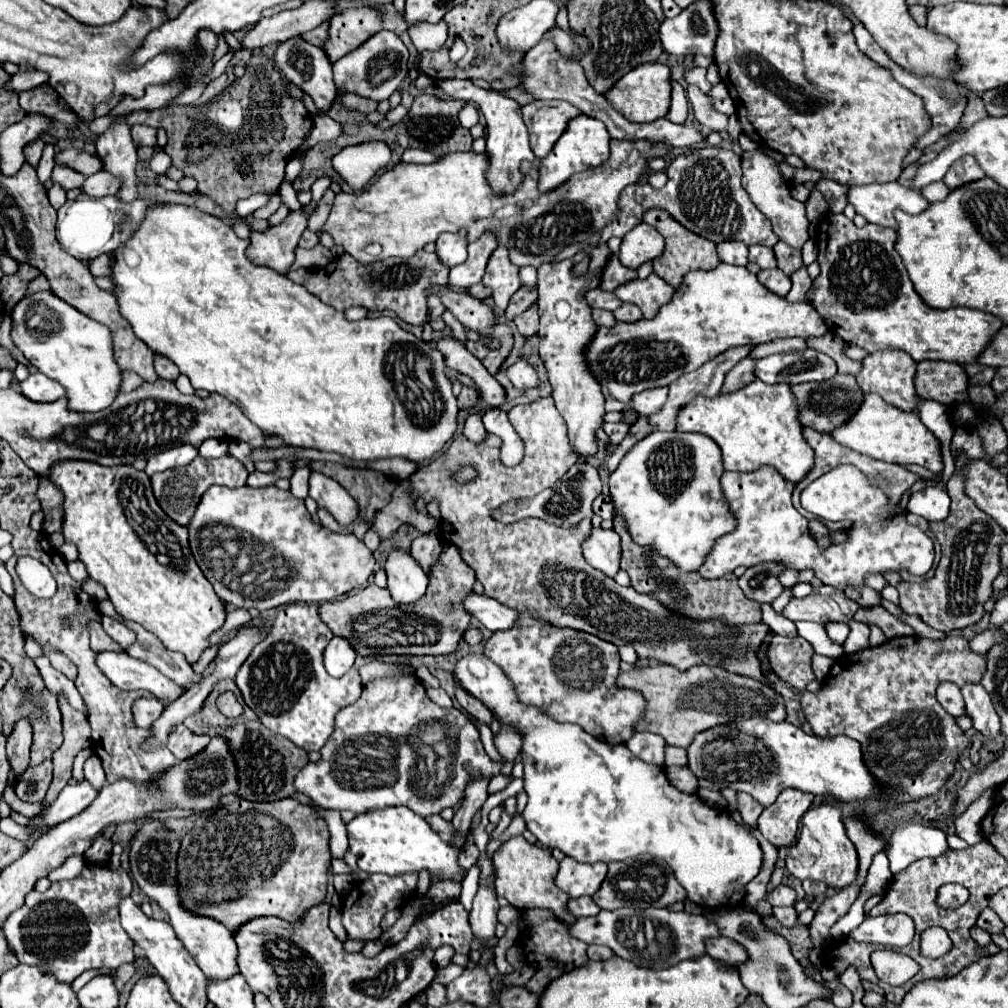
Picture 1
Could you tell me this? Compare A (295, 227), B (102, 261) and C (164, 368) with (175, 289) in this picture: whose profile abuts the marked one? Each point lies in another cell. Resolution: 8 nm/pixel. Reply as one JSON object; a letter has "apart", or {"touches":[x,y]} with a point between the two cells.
{"A":{"touches":[259,264]},"B":{"touches":[112,264]},"C":{"touches":[169,359]}}

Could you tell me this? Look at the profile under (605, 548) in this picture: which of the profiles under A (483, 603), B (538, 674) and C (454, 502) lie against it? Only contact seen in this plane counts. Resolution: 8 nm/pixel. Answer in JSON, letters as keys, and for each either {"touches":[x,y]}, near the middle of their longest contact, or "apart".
{"A":"apart","B":"apart","C":{"touches":[588,562]}}

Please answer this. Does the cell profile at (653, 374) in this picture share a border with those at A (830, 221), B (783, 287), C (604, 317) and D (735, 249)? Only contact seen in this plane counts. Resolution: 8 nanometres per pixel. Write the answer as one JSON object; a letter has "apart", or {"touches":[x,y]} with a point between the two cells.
{"A":{"touches":[819,314]},"B":{"touches":[769,288]},"C":{"touches":[607,326]},"D":{"touches":[733,264]}}

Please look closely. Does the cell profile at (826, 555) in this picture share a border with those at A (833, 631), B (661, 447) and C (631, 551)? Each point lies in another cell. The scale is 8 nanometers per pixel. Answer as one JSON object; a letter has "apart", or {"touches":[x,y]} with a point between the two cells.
{"A":"apart","B":{"touches":[731,513]},"C":{"touches":[716,577]}}

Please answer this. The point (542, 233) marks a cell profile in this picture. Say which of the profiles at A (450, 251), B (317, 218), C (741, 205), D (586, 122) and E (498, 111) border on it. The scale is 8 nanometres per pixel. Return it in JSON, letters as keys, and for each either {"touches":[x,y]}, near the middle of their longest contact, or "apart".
{"A":{"touches":[454,231]},"B":{"touches":[328,214]},"C":{"touches":[617,205]},"D":{"touches":[572,175]},"E":{"touches":[518,185]}}

